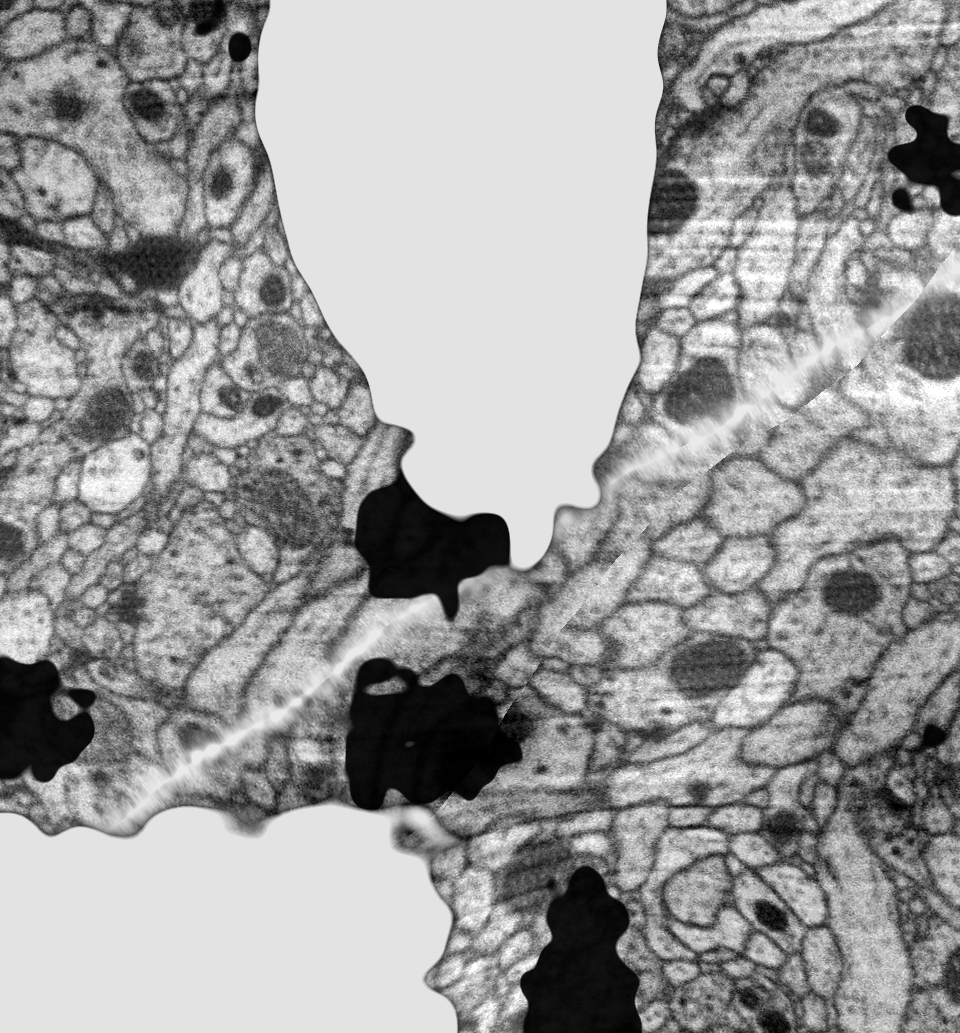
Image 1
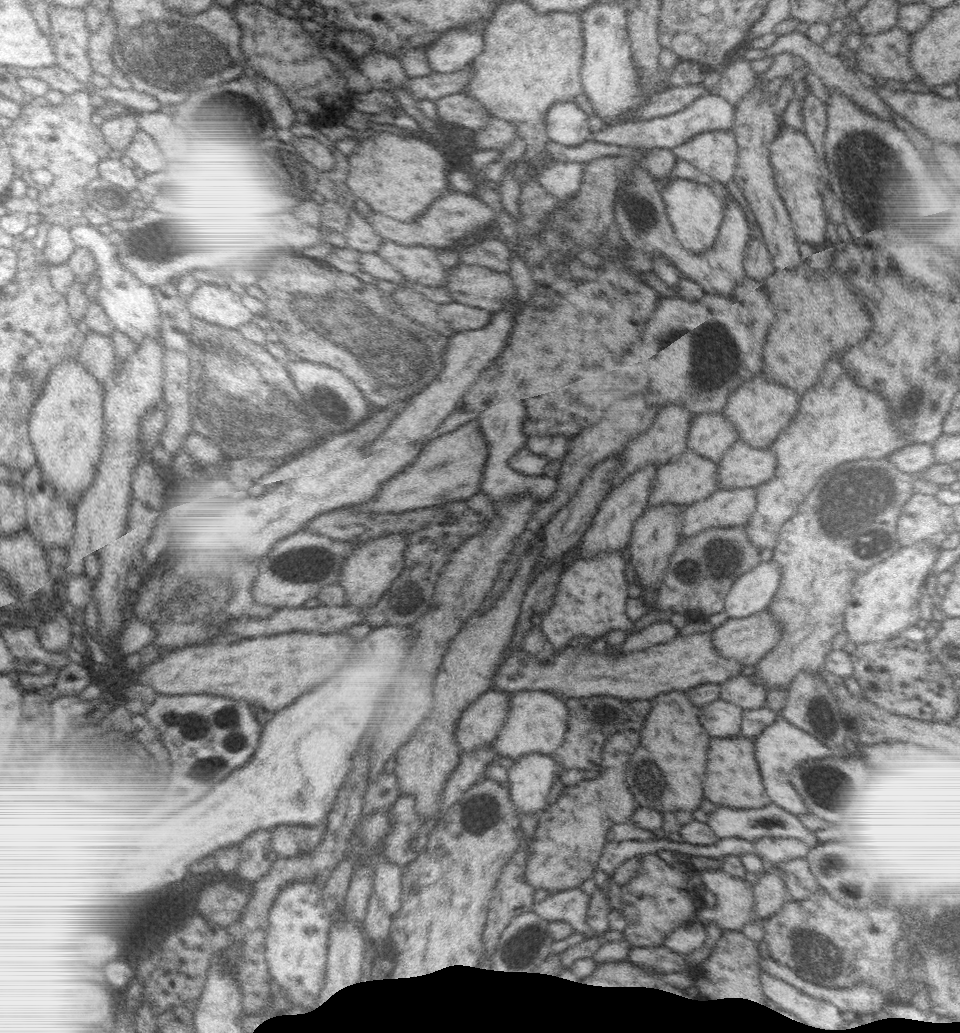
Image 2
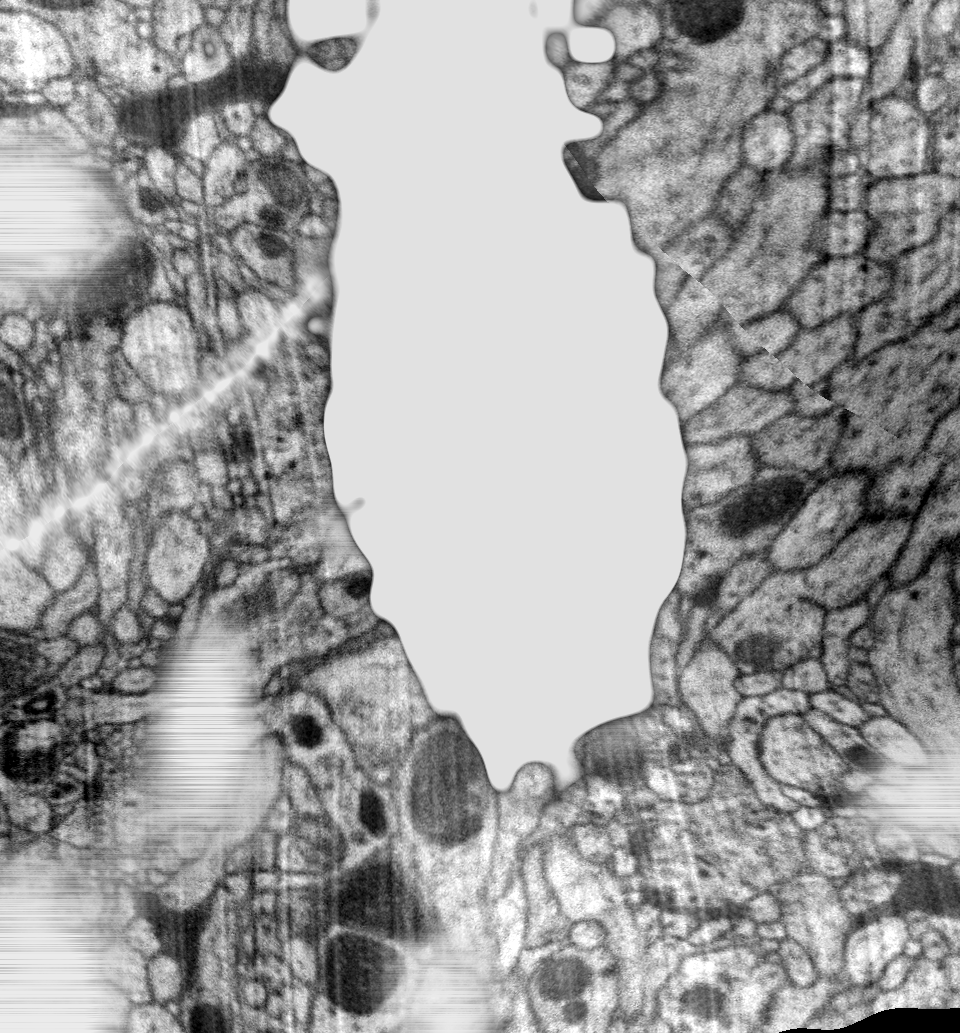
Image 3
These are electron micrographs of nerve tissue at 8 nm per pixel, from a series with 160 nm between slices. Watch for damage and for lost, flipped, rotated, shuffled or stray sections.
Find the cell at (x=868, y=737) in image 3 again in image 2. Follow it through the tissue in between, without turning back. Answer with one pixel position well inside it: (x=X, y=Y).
(x=781, y=746)

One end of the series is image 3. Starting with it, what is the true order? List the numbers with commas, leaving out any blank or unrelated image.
3, 1, 2

